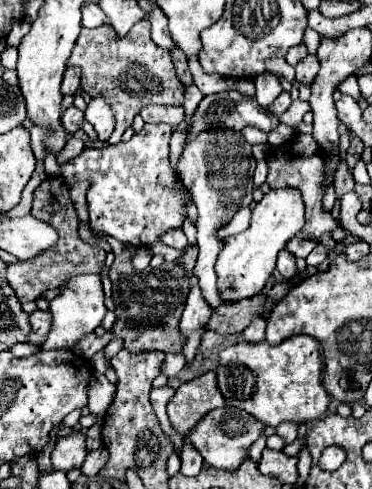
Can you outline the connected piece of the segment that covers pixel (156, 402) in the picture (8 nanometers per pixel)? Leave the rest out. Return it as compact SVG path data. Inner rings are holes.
M165 385L165 387L161 387L161 389L153 389L153 391L151 391L151 405L153 405L153 409L155 409L155 415L157 415L159 423L161 423L161 429L163 429L165 435L173 441L175 453L179 455L179 453L181 453L181 435L175 431L175 427L171 425L171 421L169 421L169 417L167 417L167 403L171 401L173 395L175 395L175 389L171 389L169 385Z

